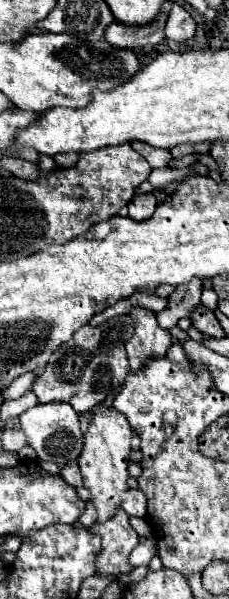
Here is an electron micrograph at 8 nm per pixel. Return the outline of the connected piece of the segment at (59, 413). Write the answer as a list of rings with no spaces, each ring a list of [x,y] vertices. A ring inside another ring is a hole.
[[[51,402],[51,404],[37,404],[25,410],[21,416],[21,430],[25,432],[29,446],[37,452],[39,460],[55,462],[55,464],[69,464],[75,462],[83,450],[83,432],[79,426],[79,414],[65,402]]]

